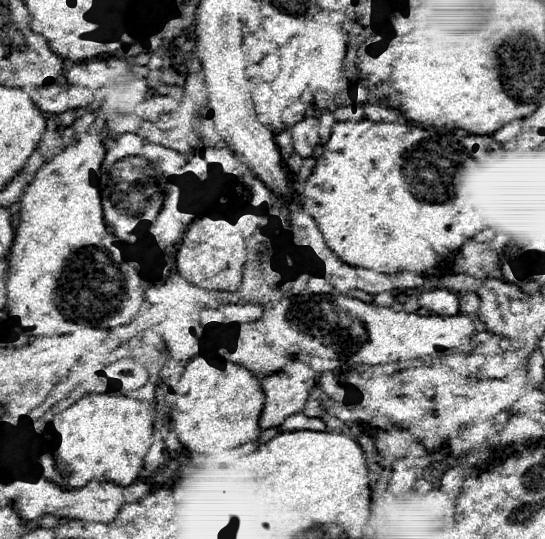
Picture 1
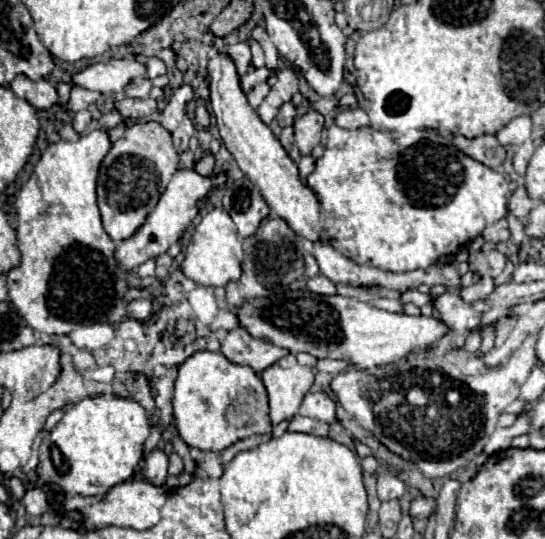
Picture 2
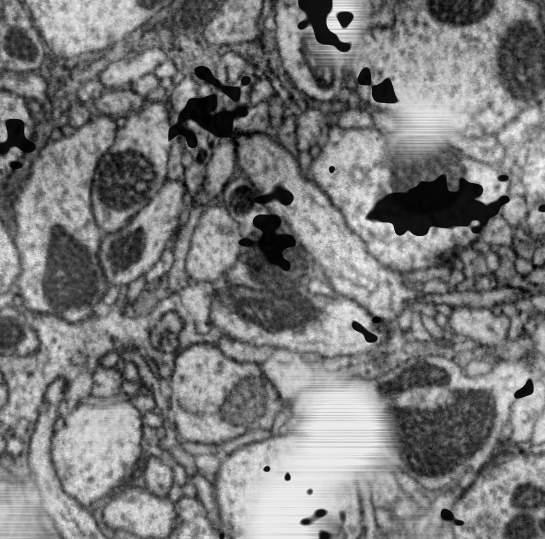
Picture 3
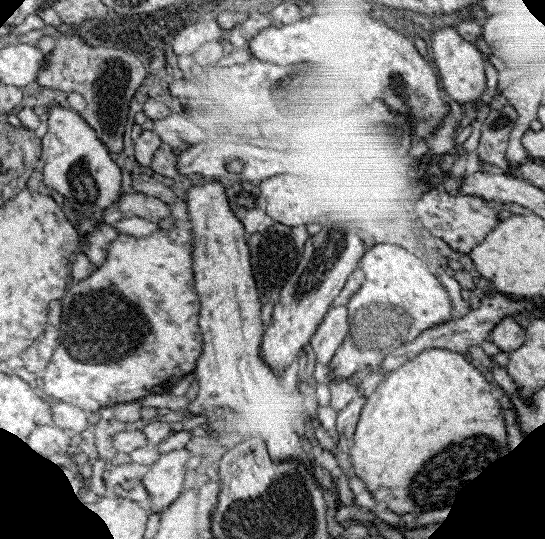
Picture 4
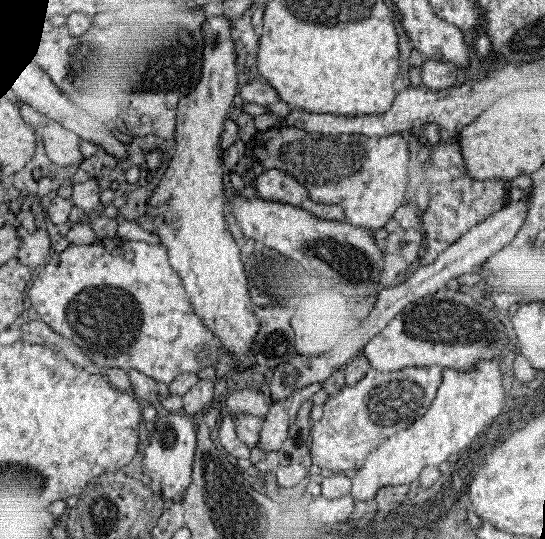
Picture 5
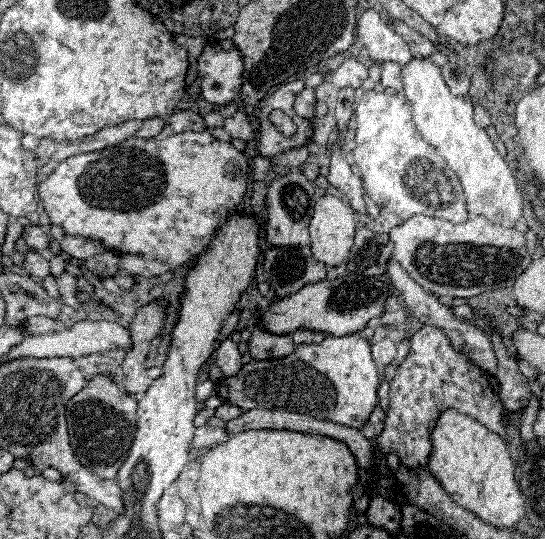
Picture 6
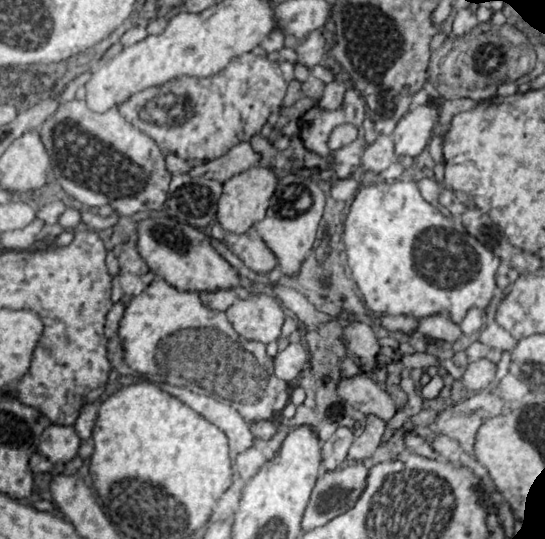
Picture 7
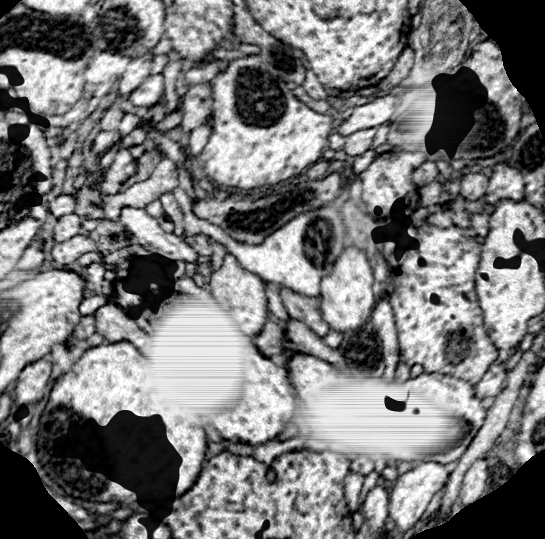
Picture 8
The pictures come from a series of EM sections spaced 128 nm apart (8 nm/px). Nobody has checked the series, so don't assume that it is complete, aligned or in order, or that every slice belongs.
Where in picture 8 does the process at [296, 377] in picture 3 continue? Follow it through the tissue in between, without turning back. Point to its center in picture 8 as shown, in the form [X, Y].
[237, 294]

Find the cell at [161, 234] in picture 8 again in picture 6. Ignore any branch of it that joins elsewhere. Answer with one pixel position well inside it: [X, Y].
[93, 337]

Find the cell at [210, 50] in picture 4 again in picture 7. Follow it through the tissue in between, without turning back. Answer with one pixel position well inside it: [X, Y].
[275, 42]

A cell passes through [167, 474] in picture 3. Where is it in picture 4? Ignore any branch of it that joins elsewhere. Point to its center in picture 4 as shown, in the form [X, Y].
[507, 335]

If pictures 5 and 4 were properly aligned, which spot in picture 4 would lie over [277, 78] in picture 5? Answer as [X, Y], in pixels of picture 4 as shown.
[366, 434]

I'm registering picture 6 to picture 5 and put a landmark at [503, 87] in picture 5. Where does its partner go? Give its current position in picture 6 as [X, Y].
[444, 503]

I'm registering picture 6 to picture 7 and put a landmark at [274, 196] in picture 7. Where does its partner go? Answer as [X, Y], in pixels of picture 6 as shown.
[310, 209]

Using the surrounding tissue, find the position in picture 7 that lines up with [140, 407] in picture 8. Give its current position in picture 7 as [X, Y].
[167, 434]

